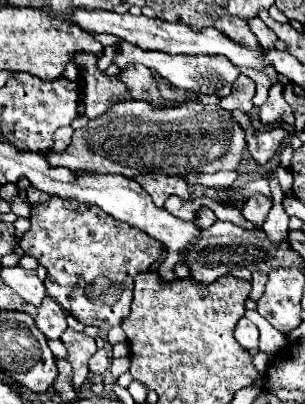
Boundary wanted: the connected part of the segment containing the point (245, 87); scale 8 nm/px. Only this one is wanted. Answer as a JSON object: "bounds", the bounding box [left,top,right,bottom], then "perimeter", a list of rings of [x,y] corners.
{"bounds":[220,76,256,110],"perimeter":[[[240,76],[234,82],[234,90],[230,96],[220,98],[220,108],[224,110],[252,110],[252,98],[254,98],[254,88],[256,84],[248,76]]]}

